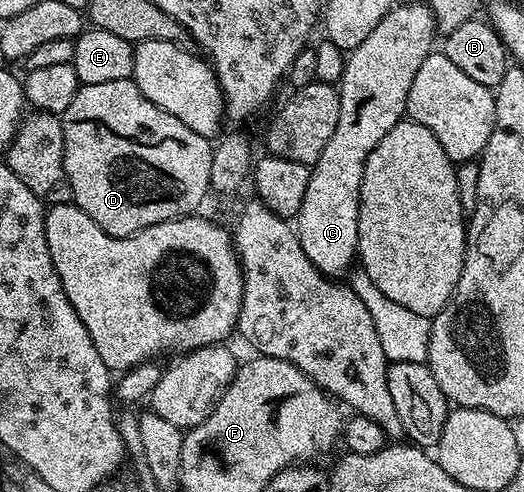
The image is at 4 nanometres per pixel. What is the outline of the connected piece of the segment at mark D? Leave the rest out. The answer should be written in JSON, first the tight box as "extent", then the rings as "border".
{"extent":[61,78,212,238],"border":[[[131,78],[109,80],[106,84],[80,85],[77,96],[73,96],[73,104],[69,104],[69,108],[65,108],[61,121],[63,123],[63,143],[65,144],[63,176],[66,189],[71,189],[70,201],[79,206],[81,212],[89,215],[109,236],[128,238],[153,224],[161,224],[174,218],[186,218],[194,215],[198,211],[195,209],[199,205],[201,207],[204,205],[209,188],[212,143],[208,139],[197,136],[197,132],[193,132],[193,128],[181,124],[181,120],[177,120],[177,116],[169,116],[169,112],[165,112],[165,108],[157,108],[157,104],[153,104],[153,100],[146,98],[141,92],[141,88],[137,88],[137,84]]]}

